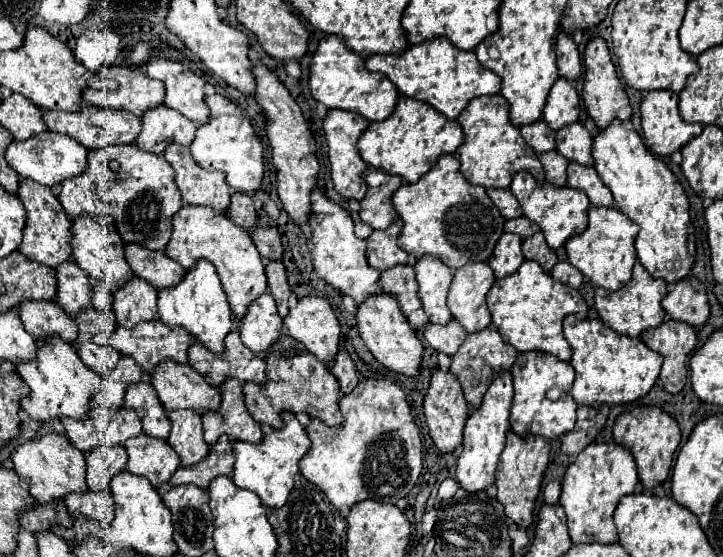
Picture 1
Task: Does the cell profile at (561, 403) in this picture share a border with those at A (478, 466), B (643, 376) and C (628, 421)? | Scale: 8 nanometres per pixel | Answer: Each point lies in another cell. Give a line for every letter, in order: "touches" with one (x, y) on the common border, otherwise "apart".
A: touches (512, 399)
B: touches (572, 383)
C: apart

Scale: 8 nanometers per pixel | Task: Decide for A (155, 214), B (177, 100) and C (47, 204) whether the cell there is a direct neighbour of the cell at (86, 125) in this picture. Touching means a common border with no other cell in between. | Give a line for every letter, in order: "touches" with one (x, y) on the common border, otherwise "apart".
A: touches (111, 146)
B: apart
C: apart

